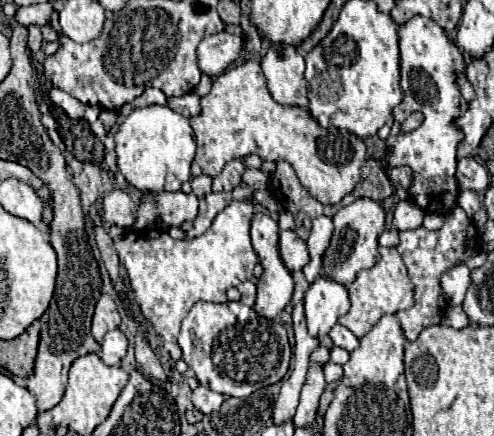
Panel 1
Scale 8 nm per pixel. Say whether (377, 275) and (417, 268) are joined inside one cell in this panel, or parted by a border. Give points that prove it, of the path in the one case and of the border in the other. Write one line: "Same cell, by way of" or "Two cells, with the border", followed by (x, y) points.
Two cells, with the border (396, 247), (397, 253), (400, 255), (405, 269), (408, 271), (409, 281), (413, 284), (413, 306), (396, 312), (396, 315)

